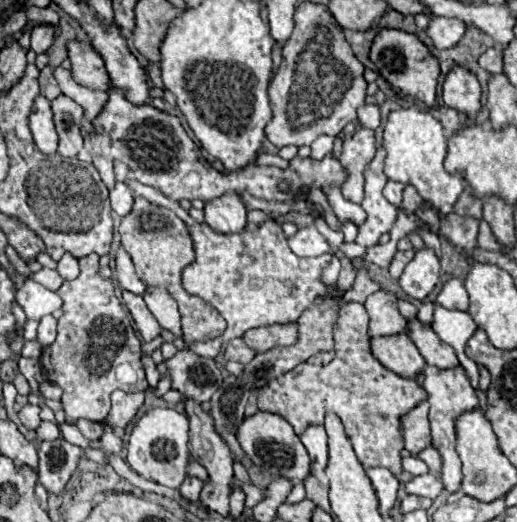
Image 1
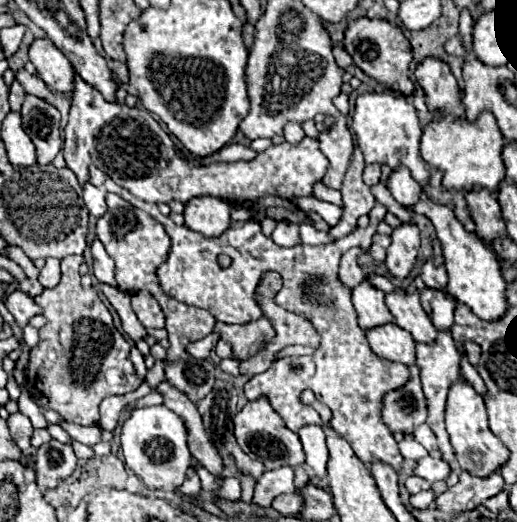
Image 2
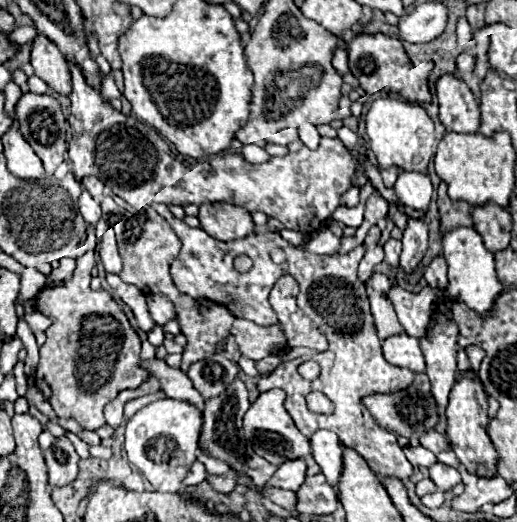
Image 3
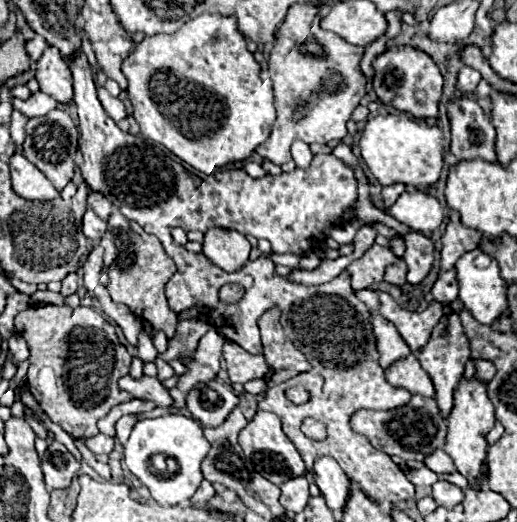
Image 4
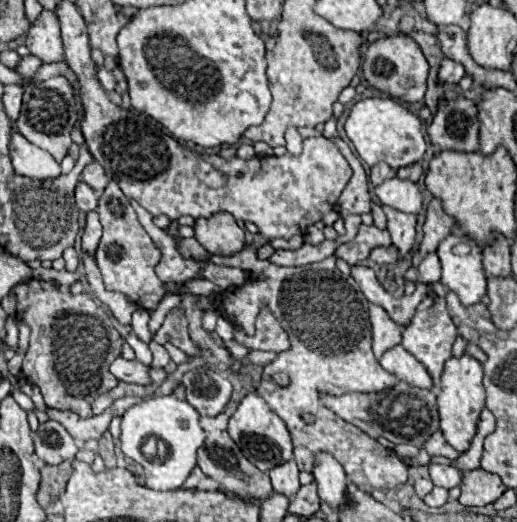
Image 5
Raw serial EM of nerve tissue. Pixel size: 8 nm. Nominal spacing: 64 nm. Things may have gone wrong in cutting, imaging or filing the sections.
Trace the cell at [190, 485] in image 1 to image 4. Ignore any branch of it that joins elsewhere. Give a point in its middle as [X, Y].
[205, 492]

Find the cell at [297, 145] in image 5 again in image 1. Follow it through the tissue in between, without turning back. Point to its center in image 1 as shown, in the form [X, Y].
[324, 146]

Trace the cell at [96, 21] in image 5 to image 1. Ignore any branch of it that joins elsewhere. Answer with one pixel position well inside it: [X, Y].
[153, 11]

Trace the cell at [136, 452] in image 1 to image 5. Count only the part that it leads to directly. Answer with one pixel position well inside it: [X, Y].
[170, 419]

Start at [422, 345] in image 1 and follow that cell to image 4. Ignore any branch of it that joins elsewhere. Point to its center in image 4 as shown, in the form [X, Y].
[415, 328]

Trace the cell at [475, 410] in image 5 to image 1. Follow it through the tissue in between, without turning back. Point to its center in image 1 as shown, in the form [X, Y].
[489, 476]

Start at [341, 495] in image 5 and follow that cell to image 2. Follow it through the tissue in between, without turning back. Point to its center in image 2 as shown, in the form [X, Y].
[312, 436]

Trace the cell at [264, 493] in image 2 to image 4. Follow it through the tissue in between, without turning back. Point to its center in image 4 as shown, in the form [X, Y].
[295, 497]

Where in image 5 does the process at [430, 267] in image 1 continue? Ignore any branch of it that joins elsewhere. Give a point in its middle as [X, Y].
[402, 226]

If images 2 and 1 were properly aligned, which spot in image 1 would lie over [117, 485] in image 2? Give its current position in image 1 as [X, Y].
[120, 482]

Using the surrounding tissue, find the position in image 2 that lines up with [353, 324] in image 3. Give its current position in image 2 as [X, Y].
[338, 318]

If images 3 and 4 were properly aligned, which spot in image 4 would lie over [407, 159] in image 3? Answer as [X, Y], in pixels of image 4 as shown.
[412, 180]

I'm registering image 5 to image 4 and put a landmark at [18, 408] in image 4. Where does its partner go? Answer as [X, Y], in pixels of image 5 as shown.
[13, 394]

